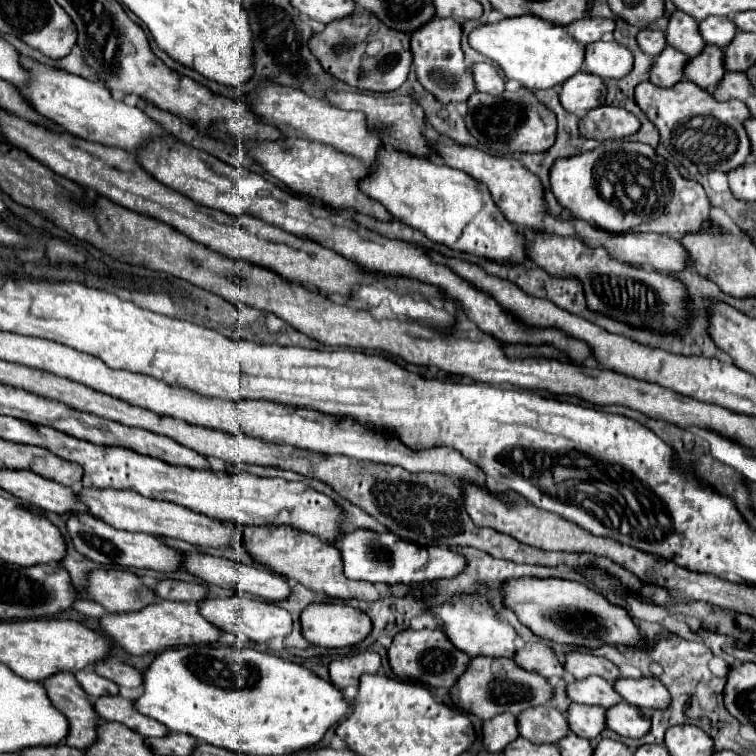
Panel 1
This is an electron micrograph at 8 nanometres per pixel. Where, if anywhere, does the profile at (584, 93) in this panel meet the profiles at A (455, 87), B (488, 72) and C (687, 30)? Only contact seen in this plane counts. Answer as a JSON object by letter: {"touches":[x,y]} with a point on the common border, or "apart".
{"A":"apart","B":"apart","C":"apart"}

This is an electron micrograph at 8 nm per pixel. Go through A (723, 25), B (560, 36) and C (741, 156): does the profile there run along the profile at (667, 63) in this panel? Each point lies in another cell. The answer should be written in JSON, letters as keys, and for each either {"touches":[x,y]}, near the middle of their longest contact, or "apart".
{"A":"apart","B":"apart","C":{"touches":[666,87]}}

